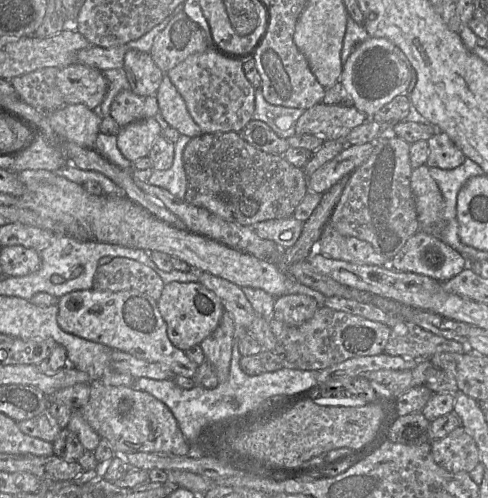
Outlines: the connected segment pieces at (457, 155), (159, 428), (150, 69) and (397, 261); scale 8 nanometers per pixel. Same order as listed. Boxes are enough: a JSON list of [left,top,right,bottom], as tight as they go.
[[428,132,466,169],[74,380,190,456],[123,50,164,96],[390,230,468,282]]

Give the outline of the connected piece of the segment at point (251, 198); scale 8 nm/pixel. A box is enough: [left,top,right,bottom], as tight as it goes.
[182,132,308,226]

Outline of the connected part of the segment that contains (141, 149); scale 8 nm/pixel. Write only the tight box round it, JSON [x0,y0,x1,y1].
[117,117,162,162]

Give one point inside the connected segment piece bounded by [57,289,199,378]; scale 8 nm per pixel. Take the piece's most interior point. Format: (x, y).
(130, 321)

